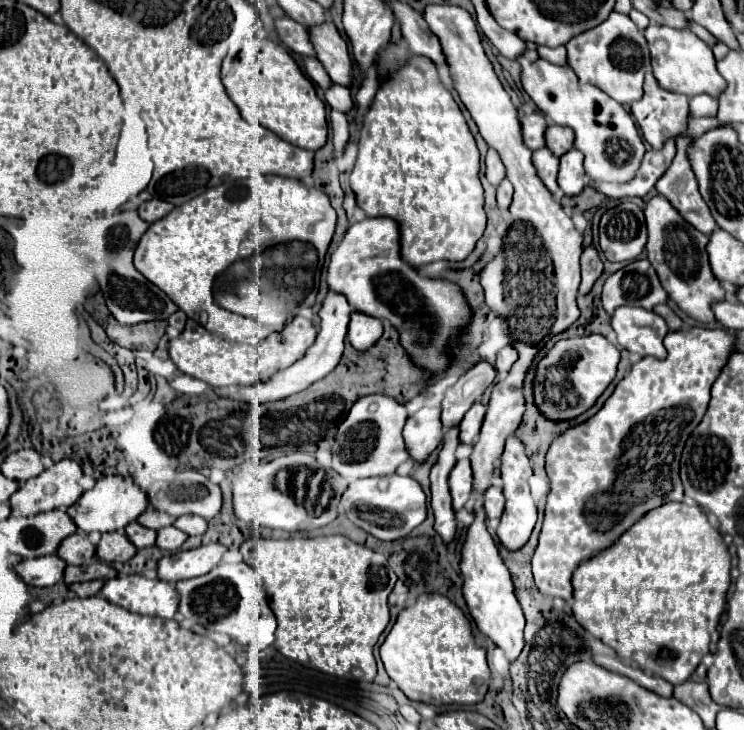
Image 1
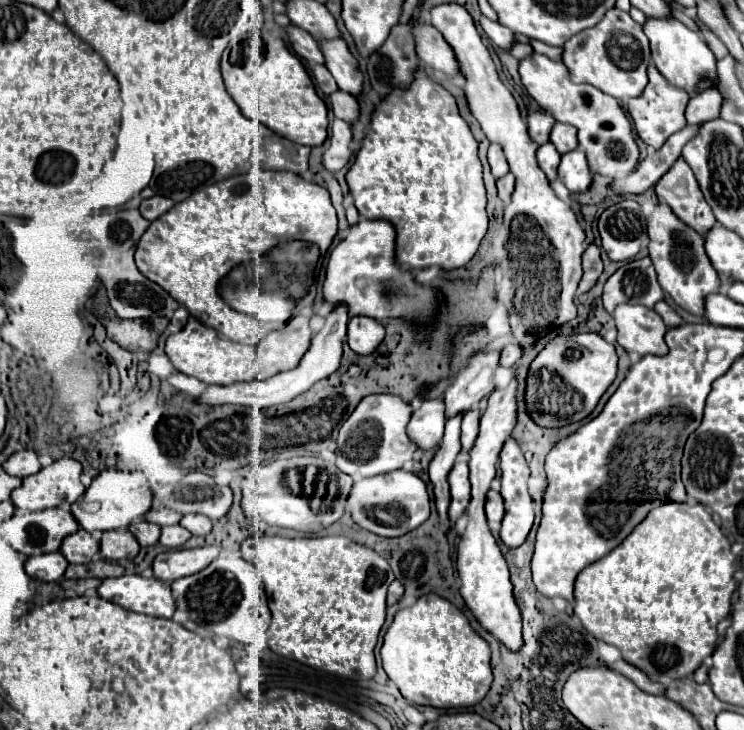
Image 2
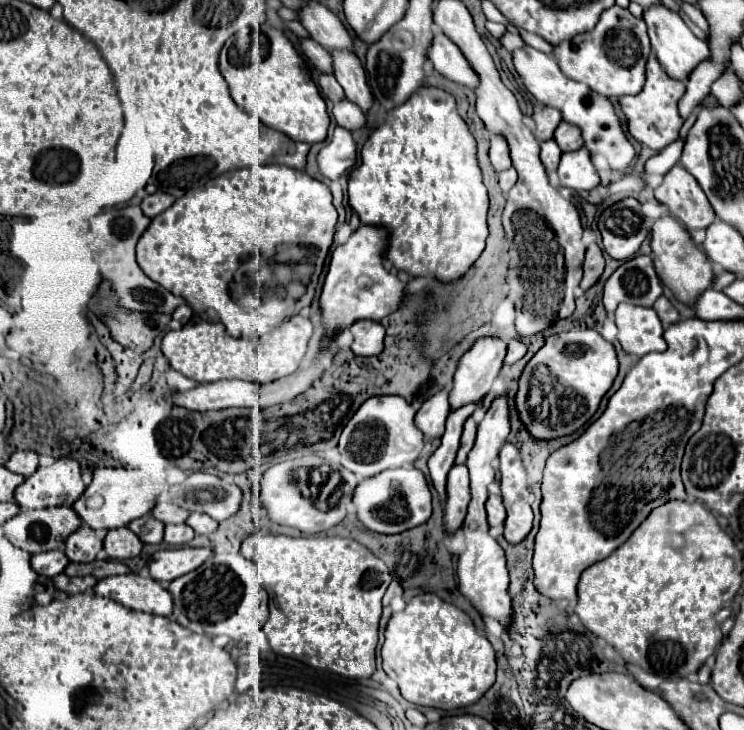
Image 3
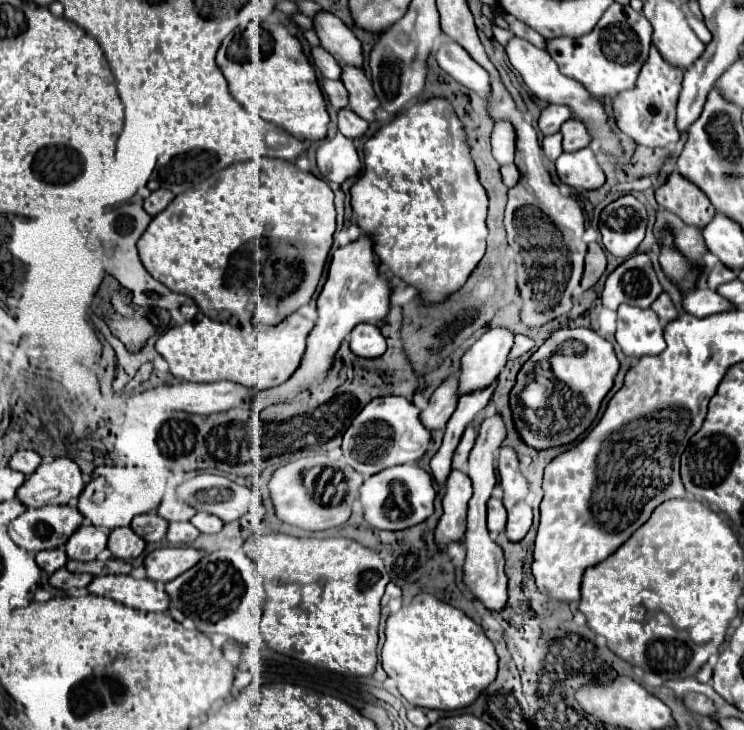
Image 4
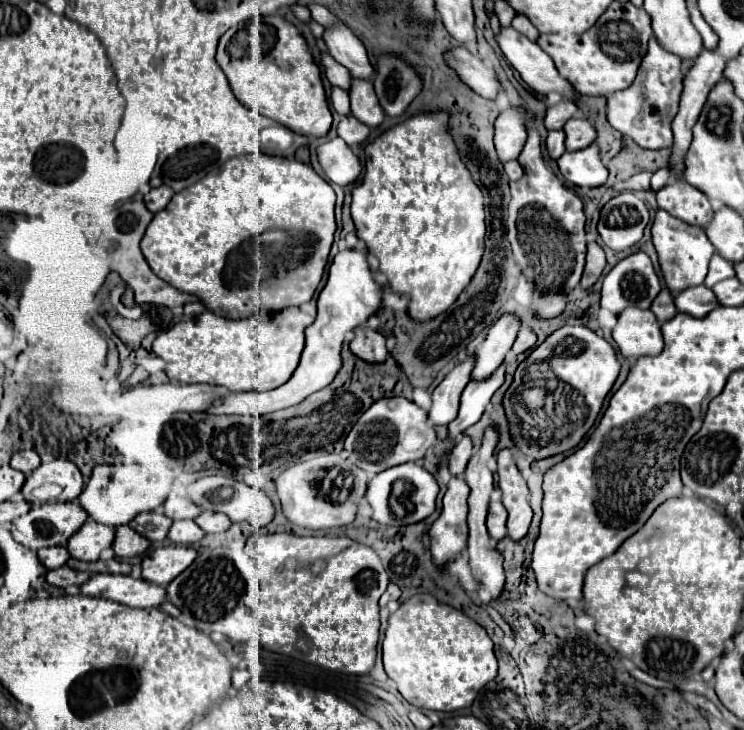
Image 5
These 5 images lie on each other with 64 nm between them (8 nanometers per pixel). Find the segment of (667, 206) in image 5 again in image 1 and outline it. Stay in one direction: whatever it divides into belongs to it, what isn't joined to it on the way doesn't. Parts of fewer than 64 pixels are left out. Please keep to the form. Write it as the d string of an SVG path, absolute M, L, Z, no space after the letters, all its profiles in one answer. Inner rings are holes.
M690 138L676 140L676 158L666 174L656 182L656 190L680 212L680 216L688 224L710 236L716 230L716 222L698 192L698 182L686 156L686 148L690 146L690 142Z

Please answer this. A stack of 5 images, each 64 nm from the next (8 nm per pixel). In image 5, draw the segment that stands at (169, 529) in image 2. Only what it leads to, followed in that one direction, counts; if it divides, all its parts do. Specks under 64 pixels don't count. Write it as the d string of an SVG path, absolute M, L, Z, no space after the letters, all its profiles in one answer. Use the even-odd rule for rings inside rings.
M178 520L172 524L170 532L168 532L168 538L174 542L174 544L194 544L194 542L200 542L204 538L204 532L202 528L198 528L198 524L194 520Z

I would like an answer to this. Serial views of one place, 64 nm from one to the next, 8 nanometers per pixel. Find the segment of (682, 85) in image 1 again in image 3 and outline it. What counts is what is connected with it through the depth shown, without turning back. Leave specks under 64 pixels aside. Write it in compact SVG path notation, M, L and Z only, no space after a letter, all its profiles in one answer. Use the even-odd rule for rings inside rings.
M654 4L644 10L644 20L648 24L648 36L652 42L652 50L658 58L658 62L664 66L668 76L676 80L686 80L686 76L698 66L698 62L706 60L710 56L708 44L692 34L692 30L686 26L686 22L680 18L680 14L674 14L664 4Z

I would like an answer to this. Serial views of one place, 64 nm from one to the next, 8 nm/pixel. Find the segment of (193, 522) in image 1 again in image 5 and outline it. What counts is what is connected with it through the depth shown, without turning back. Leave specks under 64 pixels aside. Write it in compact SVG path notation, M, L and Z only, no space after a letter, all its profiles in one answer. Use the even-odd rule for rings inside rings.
M202 512L198 518L196 518L196 524L206 532L206 534L214 534L214 532L224 532L232 526L230 518L226 514L220 514L220 512Z

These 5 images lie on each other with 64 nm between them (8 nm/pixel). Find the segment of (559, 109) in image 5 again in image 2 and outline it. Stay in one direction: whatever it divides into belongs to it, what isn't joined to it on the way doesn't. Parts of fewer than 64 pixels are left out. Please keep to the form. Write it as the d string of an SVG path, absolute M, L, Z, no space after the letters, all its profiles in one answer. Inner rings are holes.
M532 112L528 116L528 130L534 142L538 144L546 144L550 140L550 130L556 124L554 116L550 116L548 112Z

